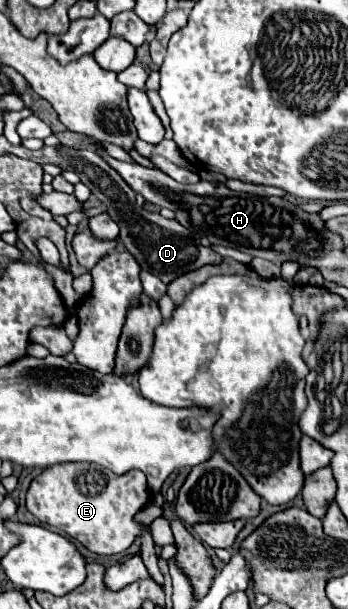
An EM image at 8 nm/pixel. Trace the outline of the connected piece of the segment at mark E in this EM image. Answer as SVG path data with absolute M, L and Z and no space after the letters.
M70 462L44 468L32 480L26 494L26 506L40 522L58 528L84 544L90 552L104 556L128 550L142 534L144 526L136 522L134 516L150 500L152 492L140 470L130 470L118 476L104 466L88 462Z

